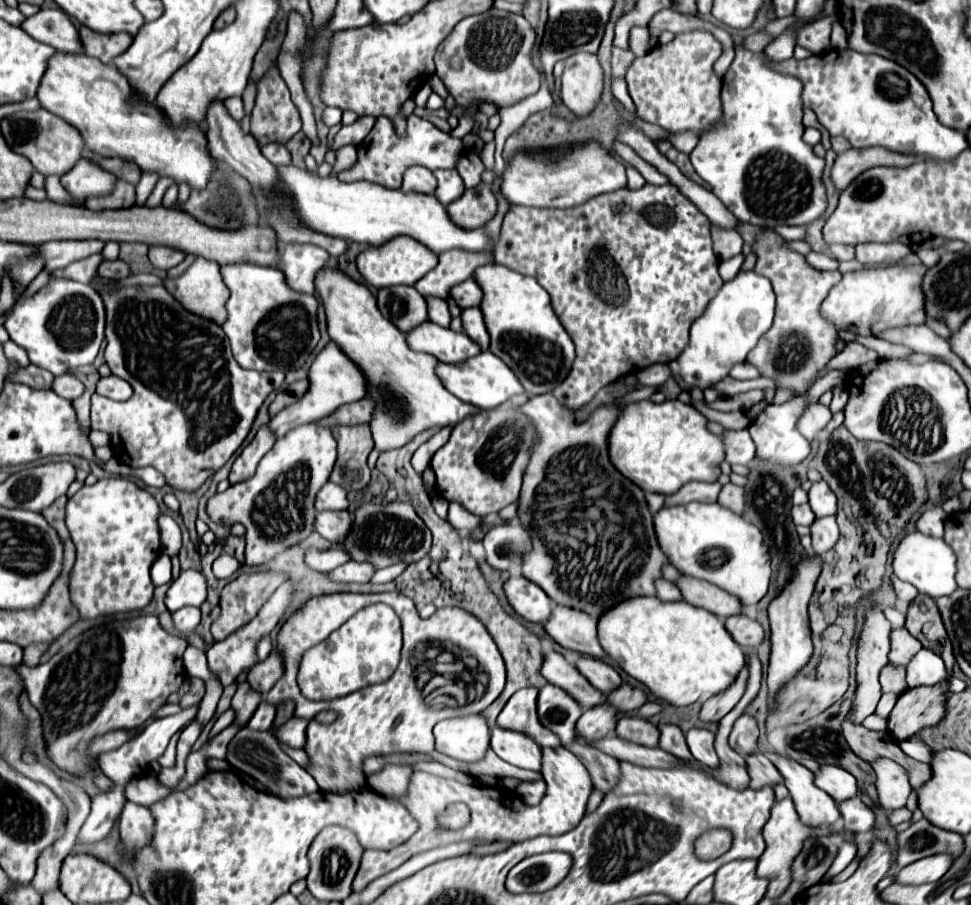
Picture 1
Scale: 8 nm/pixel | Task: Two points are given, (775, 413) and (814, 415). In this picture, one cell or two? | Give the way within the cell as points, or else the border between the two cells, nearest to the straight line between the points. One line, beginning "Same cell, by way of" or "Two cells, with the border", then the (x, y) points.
Two cells, with the border (813, 443), (810, 443), (799, 432), (797, 422), (808, 405), (819, 401)

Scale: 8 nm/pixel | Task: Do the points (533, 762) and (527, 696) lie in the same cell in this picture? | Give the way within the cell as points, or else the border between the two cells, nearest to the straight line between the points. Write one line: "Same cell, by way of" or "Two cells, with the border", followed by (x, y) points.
Two cells, with the border (496, 727), (503, 727), (505, 730), (520, 731), (520, 733), (530, 735), (530, 737), (534, 739), (534, 741), (538, 743), (538, 745), (542, 749)

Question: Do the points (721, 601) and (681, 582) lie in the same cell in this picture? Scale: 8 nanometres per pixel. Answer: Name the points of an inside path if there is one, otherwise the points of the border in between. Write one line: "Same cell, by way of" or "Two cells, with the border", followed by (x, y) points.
Same cell, by way of (702, 588)

